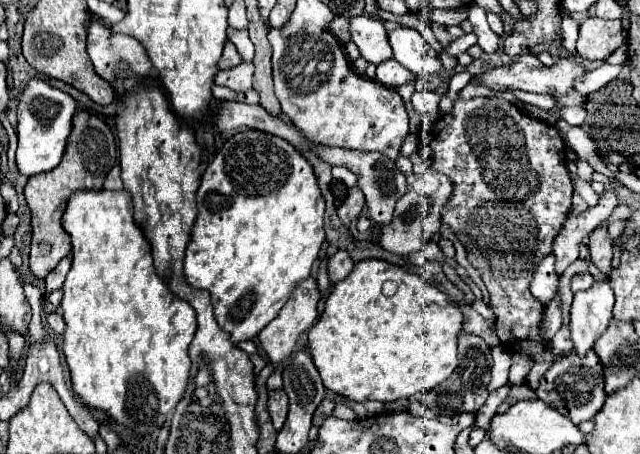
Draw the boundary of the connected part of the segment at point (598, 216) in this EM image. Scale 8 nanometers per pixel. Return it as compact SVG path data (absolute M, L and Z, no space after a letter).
M605 193L599 203L591 209L587 209L583 215L569 215L565 221L565 227L557 235L553 243L553 253L557 257L555 261L555 273L561 277L563 271L579 259L579 245L581 241L597 229L605 219L609 219L611 211L617 207L617 195L615 193Z

